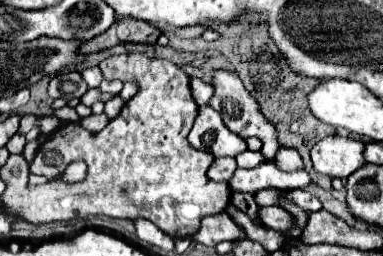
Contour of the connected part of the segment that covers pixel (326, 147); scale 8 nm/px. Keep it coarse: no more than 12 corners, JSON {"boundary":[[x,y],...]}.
{"boundary":[[322,138],[310,152],[314,170],[348,178],[364,164],[364,142]]}

